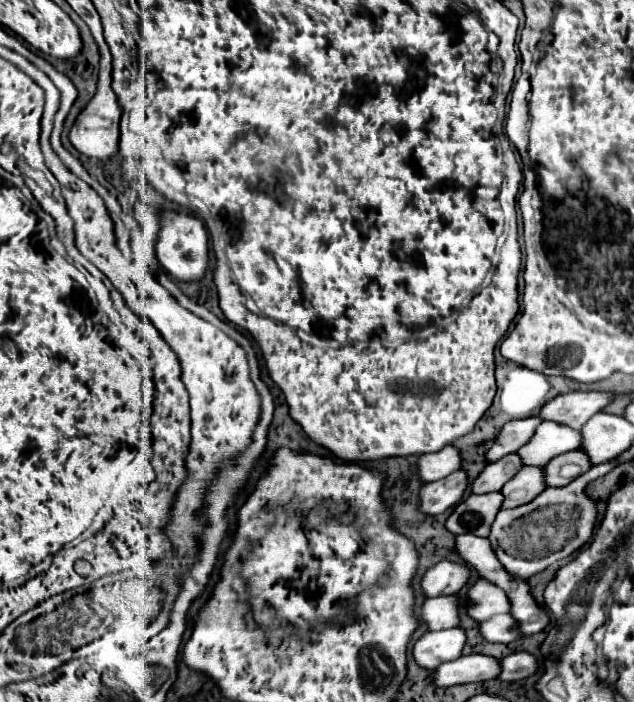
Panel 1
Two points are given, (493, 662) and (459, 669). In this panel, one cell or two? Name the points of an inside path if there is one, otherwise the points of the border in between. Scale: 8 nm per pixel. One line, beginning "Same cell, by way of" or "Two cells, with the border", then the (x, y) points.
Same cell, by way of (476, 661)

